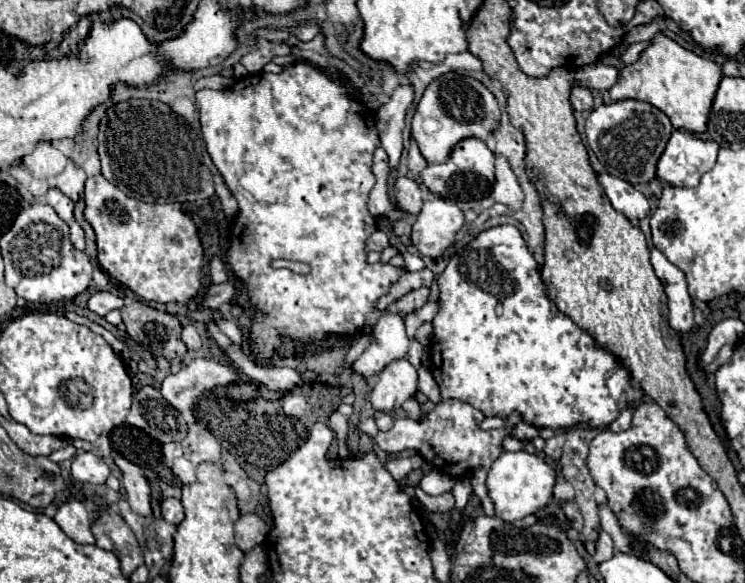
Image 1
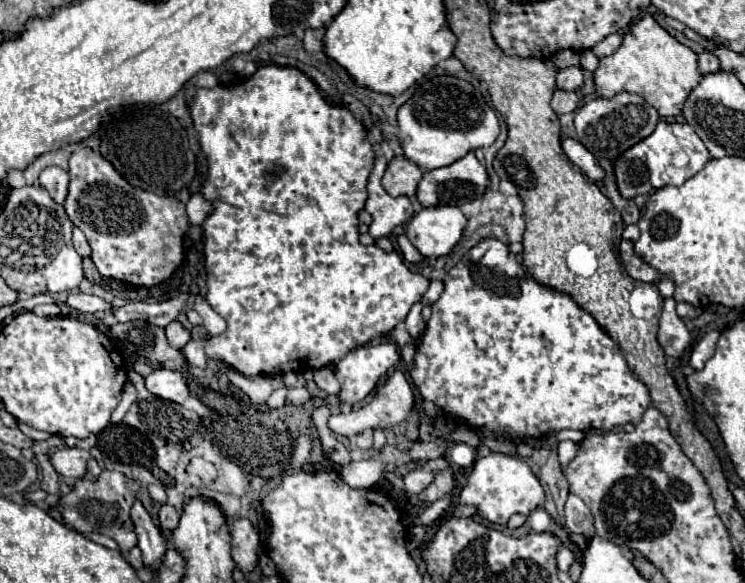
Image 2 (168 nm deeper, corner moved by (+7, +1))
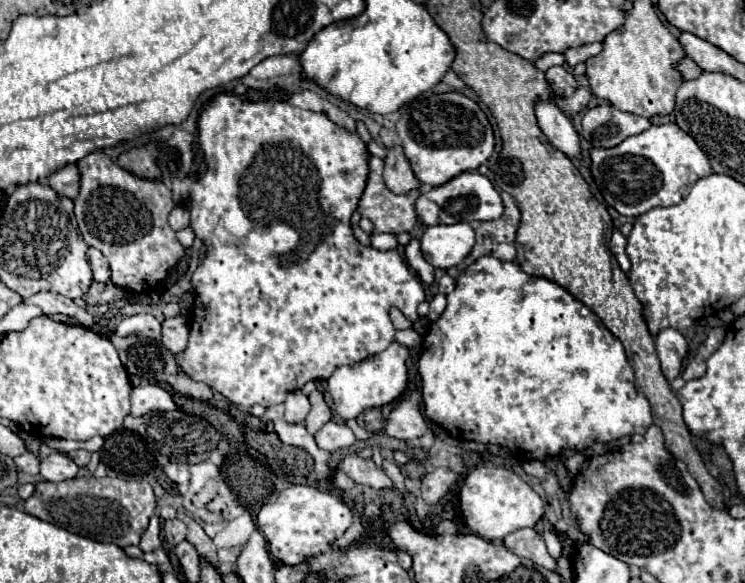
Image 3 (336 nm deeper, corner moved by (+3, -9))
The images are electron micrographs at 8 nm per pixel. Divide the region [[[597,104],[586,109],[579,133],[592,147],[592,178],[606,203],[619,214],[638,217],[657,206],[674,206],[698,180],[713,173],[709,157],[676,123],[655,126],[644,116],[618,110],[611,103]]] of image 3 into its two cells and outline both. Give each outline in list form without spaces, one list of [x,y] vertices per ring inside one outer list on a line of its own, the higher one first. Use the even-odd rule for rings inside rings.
[[[599,101],[597,104],[599,106],[593,103],[586,109],[579,130],[580,135],[591,144],[592,148],[615,148],[624,143],[624,140],[628,140],[630,136],[637,136],[652,126],[651,121],[644,116],[618,110],[608,102]]]
[[[676,123],[652,125],[615,148],[592,148],[590,154],[590,172],[602,197],[619,214],[628,217],[641,216],[657,206],[674,206],[698,180],[713,173],[709,157]]]

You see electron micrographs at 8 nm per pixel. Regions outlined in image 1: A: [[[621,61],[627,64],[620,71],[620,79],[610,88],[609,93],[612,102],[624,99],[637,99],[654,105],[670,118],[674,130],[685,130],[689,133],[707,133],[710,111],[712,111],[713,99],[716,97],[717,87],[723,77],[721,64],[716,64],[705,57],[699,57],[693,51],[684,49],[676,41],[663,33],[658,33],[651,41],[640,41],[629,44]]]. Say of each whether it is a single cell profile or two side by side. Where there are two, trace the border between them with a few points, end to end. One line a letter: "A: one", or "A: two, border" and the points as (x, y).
A: two, border (651, 41), (639, 57), (627, 65)

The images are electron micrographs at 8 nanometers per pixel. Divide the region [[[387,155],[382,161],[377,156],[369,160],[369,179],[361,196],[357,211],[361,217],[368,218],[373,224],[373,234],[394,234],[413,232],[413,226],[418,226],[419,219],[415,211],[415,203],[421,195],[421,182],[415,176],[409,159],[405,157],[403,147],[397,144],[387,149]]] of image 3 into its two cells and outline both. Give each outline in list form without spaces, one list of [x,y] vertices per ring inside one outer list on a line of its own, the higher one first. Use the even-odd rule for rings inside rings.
[[[401,144],[389,147],[386,153],[383,160],[382,178],[387,189],[393,194],[407,194],[414,190],[423,189],[424,186],[415,176]]]
[[[372,156],[369,160],[369,179],[361,196],[361,201],[357,207],[357,211],[361,217],[368,218],[373,224],[373,234],[394,234],[400,232],[413,232],[413,226],[418,226],[419,219],[415,211],[415,203],[421,195],[422,189],[408,192],[407,194],[393,194],[385,186],[382,178],[383,161],[377,156]]]

